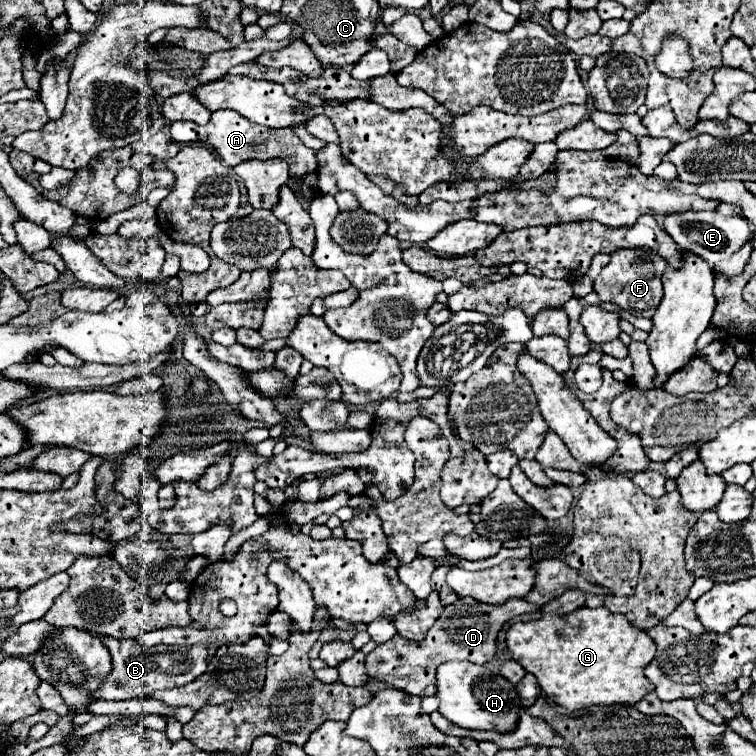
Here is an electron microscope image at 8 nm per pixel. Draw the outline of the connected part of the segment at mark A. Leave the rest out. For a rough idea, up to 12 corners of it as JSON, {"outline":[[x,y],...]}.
{"outline":[[214,111],[208,125],[176,121],[176,143],[214,147],[226,165],[284,159],[292,177],[316,171],[290,129],[264,129]]}

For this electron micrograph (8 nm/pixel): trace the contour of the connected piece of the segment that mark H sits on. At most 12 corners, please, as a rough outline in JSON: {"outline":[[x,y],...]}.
{"outline":[[470,661],[436,669],[438,713],[466,729],[512,731],[510,681]]}

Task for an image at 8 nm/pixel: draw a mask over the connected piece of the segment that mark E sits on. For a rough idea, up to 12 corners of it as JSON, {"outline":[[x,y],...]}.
{"outline":[[686,211],[664,219],[682,247],[716,265],[752,227],[740,215]]}

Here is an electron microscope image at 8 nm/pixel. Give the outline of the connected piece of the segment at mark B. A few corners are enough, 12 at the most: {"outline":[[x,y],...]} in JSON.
{"outline":[[102,637],[114,669],[94,693],[120,701],[206,671],[208,645]]}

